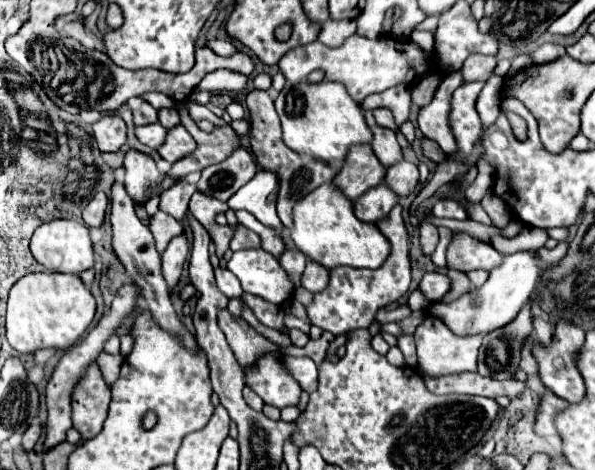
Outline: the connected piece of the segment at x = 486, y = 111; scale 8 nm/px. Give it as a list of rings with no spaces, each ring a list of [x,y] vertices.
[[[493,75],[491,79],[487,79],[481,95],[479,95],[479,101],[477,101],[477,111],[479,111],[479,117],[481,117],[481,125],[483,125],[483,131],[489,129],[497,117],[499,117],[499,87],[501,87],[503,79]]]

